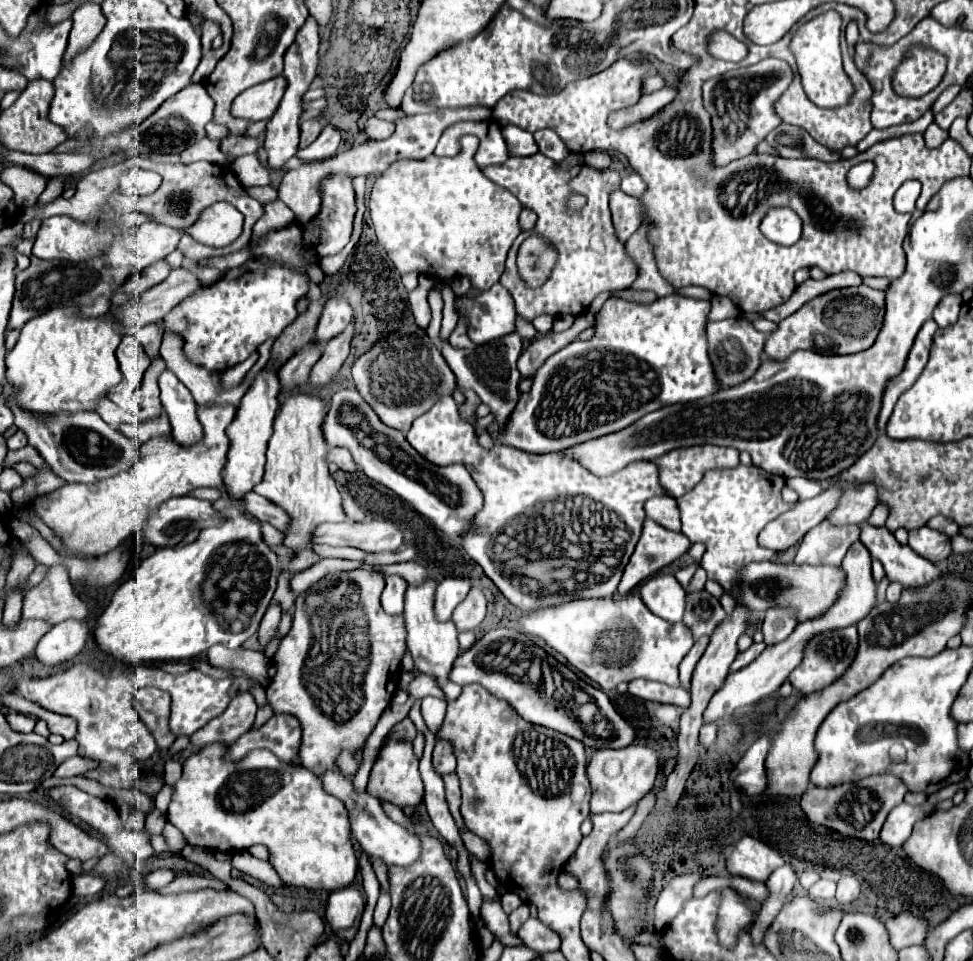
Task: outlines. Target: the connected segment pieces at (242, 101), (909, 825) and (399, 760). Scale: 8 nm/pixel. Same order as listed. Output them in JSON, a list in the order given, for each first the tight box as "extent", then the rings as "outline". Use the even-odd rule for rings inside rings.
[{"extent":[232,76,286,122],"outline":[[[284,76],[256,84],[244,90],[240,96],[236,96],[232,104],[232,116],[244,118],[248,122],[270,120],[282,100],[284,90],[286,90]]]},{"extent":[880,786,954,846],"outline":[[[946,786],[946,788],[938,790],[936,794],[928,796],[928,800],[924,804],[920,804],[920,806],[912,806],[912,804],[900,802],[888,814],[888,820],[884,822],[884,828],[880,832],[880,840],[884,844],[890,844],[890,846],[902,846],[910,838],[914,824],[918,820],[922,820],[924,816],[930,816],[938,802],[942,802],[946,798],[952,798],[952,796],[954,796],[954,790]]]},{"extent":[366,738,424,808],"outline":[[[392,738],[384,740],[378,760],[374,762],[374,768],[370,772],[366,790],[368,790],[368,794],[372,794],[380,800],[388,800],[400,808],[418,806],[420,800],[424,800],[424,782],[420,780],[418,756],[414,754],[412,742],[402,742],[402,740],[392,740]]]}]

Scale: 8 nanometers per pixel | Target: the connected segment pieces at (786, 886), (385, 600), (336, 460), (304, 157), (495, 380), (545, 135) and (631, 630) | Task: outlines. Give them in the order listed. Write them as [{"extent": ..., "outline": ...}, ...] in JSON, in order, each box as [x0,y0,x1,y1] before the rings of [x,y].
[{"extent":[751,864,798,944],"outline":[[[784,864],[770,874],[770,878],[766,880],[766,886],[770,890],[770,898],[762,906],[762,912],[760,912],[751,932],[754,944],[762,942],[765,931],[774,920],[776,912],[780,912],[784,898],[792,894],[796,882],[798,882],[798,878],[796,878],[796,872],[792,870],[790,864]]]},{"extent":[382,576,406,616],"outline":[[[386,576],[386,588],[382,592],[382,608],[384,612],[388,612],[390,616],[398,616],[402,614],[404,608],[404,590],[406,590],[406,580],[400,576]]]},{"extent":[328,448,358,474],"outline":[[[330,448],[328,452],[328,462],[336,464],[340,470],[344,472],[350,472],[354,474],[358,468],[356,468],[356,462],[352,460],[352,454],[346,450],[346,448]]]},{"extent":[296,124,340,162],"outline":[[[326,124],[324,130],[322,130],[322,134],[308,148],[296,152],[296,158],[300,162],[326,160],[326,158],[332,158],[336,154],[338,146],[340,146],[340,132],[334,126]]]},{"extent":[438,334,522,428],"outline":[[[510,334],[504,338],[498,338],[494,342],[476,346],[474,350],[462,350],[462,348],[452,348],[448,340],[438,340],[440,342],[440,352],[452,372],[456,374],[458,386],[462,390],[474,390],[484,404],[490,406],[490,410],[496,414],[496,422],[500,428],[512,414],[516,402],[518,402],[518,382],[520,382],[520,372],[516,368],[516,360],[522,350],[522,340],[518,334]]]},{"extent":[534,128,570,162],"outline":[[[546,128],[544,130],[538,130],[538,132],[534,132],[534,140],[536,140],[540,152],[544,156],[552,158],[554,162],[562,162],[570,154],[570,150],[566,148],[564,140],[560,140],[560,136],[556,134],[556,130],[550,130],[550,128],[548,130]]]},{"extent":[518,592,694,690],"outline":[[[636,592],[616,598],[572,600],[552,608],[538,608],[522,616],[518,624],[520,632],[542,638],[602,690],[614,690],[620,682],[632,682],[634,678],[680,686],[678,664],[694,644],[686,624],[672,624],[654,616]]]}]

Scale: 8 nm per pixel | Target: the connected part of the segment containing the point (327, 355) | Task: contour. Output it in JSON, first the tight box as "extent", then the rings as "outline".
{"extent":[310,322,356,384],"outline":[[[350,322],[342,334],[338,334],[328,344],[324,344],[322,358],[316,362],[316,366],[310,372],[310,382],[326,384],[336,376],[336,372],[340,370],[340,366],[344,364],[344,360],[350,352],[350,340],[354,336],[354,328],[356,328],[356,324]]]}

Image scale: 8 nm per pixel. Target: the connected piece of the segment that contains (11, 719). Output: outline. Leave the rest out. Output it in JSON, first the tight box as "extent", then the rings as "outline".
{"extent":[6,712,36,732],"outline":[[[10,712],[6,716],[6,720],[12,726],[12,730],[16,730],[16,732],[34,732],[34,726],[36,726],[36,718],[24,716],[18,712]]]}

